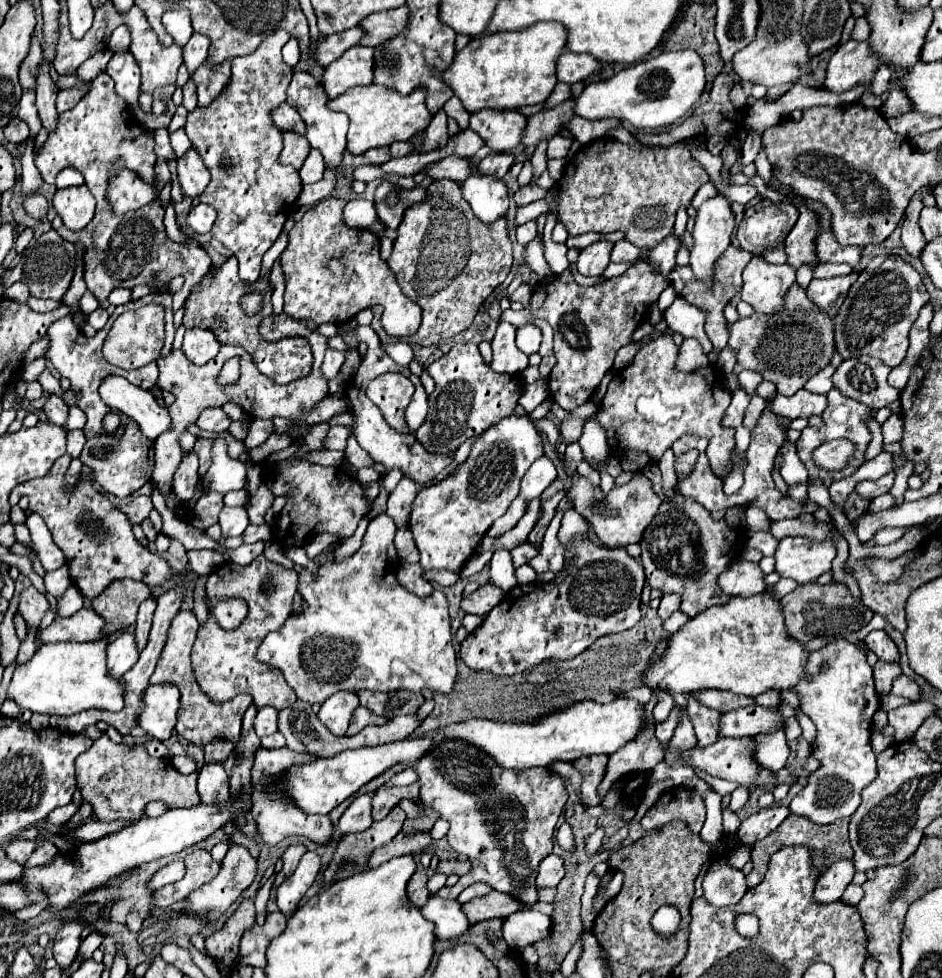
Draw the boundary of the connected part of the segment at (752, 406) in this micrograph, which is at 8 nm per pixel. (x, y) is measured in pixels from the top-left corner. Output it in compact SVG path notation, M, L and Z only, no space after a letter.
M758 395L753 396L746 409L743 426L749 430L753 430L765 408L766 400Z

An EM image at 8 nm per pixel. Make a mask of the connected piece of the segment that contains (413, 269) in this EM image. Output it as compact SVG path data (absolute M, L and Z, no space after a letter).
M433 179L425 201L405 211L393 253L387 259L401 291L423 309L423 323L415 335L407 337L407 343L439 345L443 339L465 331L483 301L505 281L511 263L505 217L495 221L495 225L483 225L463 199L457 181Z

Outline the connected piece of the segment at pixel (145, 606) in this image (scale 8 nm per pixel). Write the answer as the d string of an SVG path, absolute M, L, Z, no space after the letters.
M149 597L149 599L143 601L141 607L139 607L135 637L137 637L137 645L139 645L141 649L147 645L147 639L149 639L149 633L151 633L151 621L153 621L155 605L157 605L157 599L155 599L155 597Z

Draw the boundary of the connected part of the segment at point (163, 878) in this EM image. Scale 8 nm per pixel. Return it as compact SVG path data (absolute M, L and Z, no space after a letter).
M171 863L163 869L159 869L153 879L151 879L151 889L157 889L157 887L163 887L163 885L169 885L169 883L175 883L179 879L183 879L185 875L185 865L183 863Z

